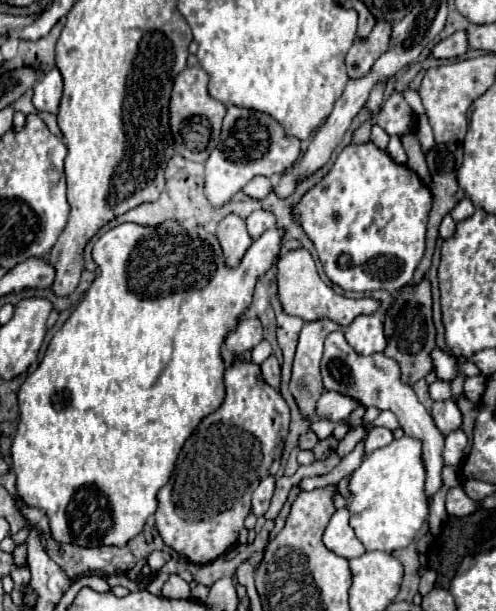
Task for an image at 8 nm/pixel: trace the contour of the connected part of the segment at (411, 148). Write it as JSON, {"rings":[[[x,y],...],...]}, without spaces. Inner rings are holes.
{"rings":[[[407,132],[407,134],[401,136],[401,144],[403,144],[405,152],[407,152],[407,166],[409,166],[411,170],[415,170],[425,184],[429,184],[431,178],[429,178],[429,172],[427,172],[425,154],[423,154],[423,148],[421,148],[417,136],[415,136],[413,132]]]}

